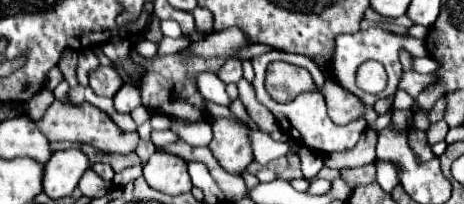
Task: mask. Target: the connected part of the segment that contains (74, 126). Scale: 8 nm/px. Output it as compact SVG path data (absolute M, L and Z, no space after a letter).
M54 101L46 115L36 121L36 127L42 131L42 135L46 135L48 141L70 141L70 143L88 143L92 147L96 147L98 151L104 153L134 153L136 145L138 145L138 133L126 133L122 131L108 113L100 111L98 107L90 105L90 103L80 103L78 107L74 105L62 105L58 101Z

